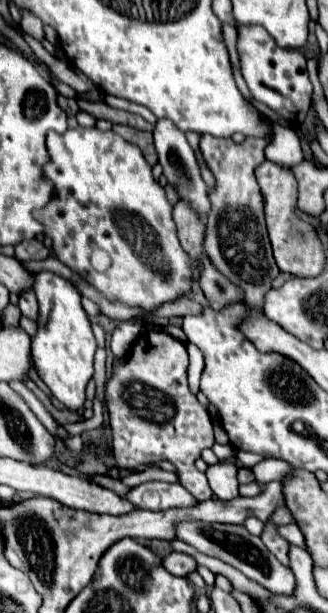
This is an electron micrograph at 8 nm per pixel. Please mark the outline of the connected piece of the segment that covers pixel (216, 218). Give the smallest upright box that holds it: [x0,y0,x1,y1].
[201,136,279,308]

